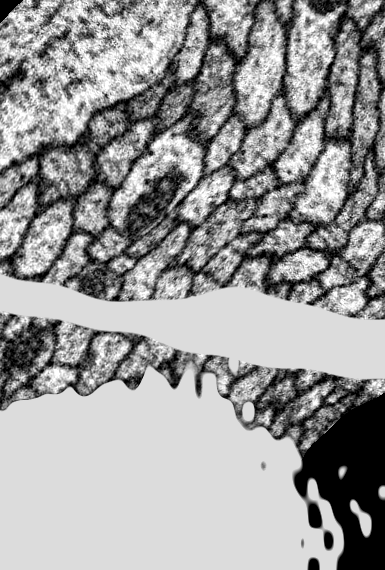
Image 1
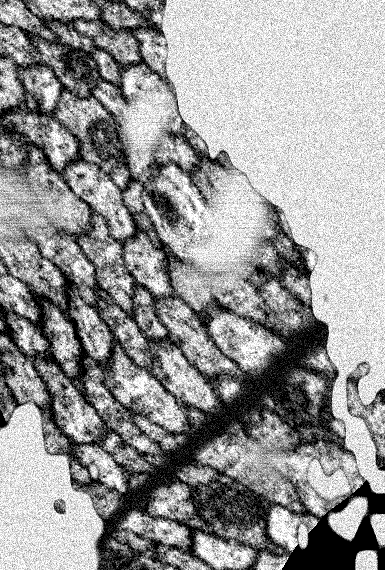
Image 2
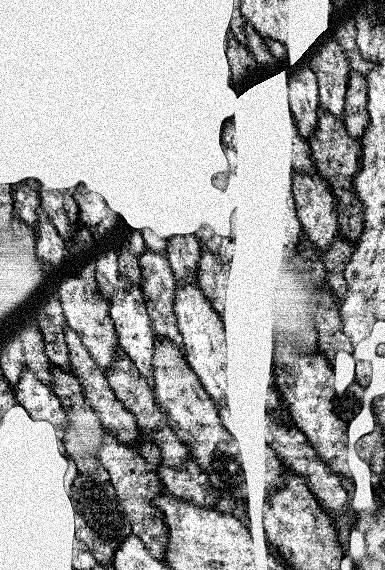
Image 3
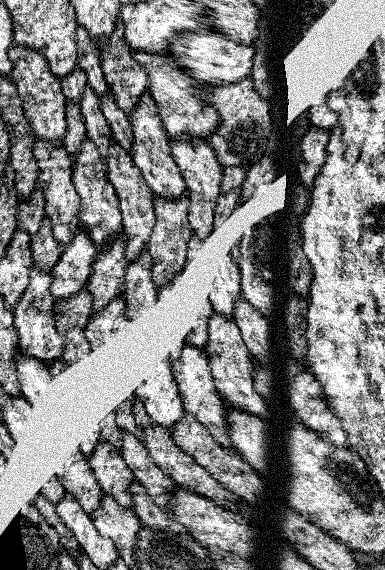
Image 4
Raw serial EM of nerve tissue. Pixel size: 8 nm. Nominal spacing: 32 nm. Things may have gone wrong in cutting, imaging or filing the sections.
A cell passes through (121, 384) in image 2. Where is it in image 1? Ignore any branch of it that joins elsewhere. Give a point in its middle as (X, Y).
(325, 191)

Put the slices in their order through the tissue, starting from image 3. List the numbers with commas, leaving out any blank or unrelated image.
3, 2, 4, 1

